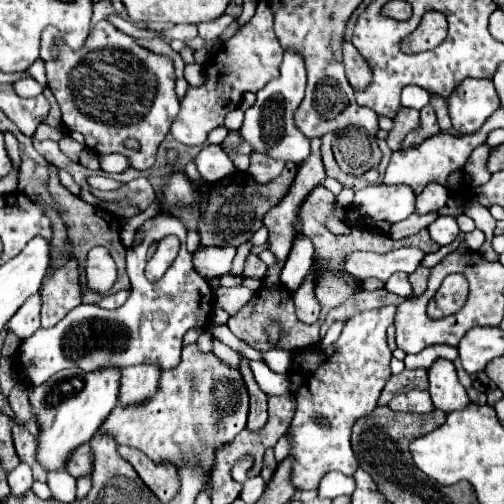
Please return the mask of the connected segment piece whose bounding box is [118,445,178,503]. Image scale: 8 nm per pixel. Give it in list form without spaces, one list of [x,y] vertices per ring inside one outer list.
[[[118,445],[118,453],[136,469],[140,479],[162,503],[168,503],[176,495],[178,489],[176,467],[170,467],[170,463],[154,463],[134,447]]]

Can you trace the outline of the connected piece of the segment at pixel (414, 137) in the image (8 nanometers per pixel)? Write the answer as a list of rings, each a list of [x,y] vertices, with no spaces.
[[[426,105],[424,109],[420,109],[420,127],[416,131],[412,131],[404,143],[402,143],[402,149],[408,149],[408,147],[414,147],[414,145],[420,145],[428,135],[432,133],[440,133],[440,127],[438,127],[438,121],[436,121],[436,113],[434,113],[434,107],[432,105]]]

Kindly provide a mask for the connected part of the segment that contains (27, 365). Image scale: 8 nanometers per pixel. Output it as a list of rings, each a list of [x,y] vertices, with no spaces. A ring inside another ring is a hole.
[[[162,213],[148,219],[138,231],[146,231],[146,235],[138,247],[128,249],[126,271],[132,283],[132,291],[122,307],[106,311],[96,305],[80,305],[72,309],[58,325],[50,329],[38,329],[32,337],[20,343],[14,363],[34,387],[46,383],[48,377],[68,367],[94,371],[100,367],[130,367],[138,363],[156,363],[160,369],[172,369],[180,363],[184,333],[196,325],[206,327],[210,323],[214,293],[208,281],[200,277],[192,267],[192,255],[186,251],[184,223],[168,213]],[[166,235],[178,235],[182,247],[164,277],[156,283],[150,283],[144,277],[148,249],[152,243],[158,243]]]

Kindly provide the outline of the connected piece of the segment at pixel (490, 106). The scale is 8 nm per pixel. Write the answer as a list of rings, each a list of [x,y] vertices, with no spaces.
[[[464,79],[448,97],[448,111],[456,131],[476,133],[500,107],[490,79]]]

